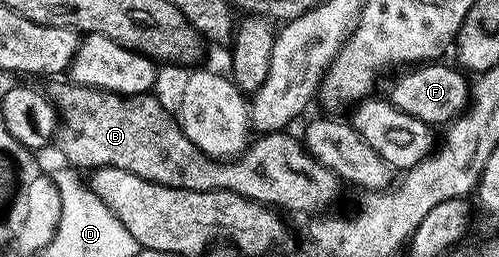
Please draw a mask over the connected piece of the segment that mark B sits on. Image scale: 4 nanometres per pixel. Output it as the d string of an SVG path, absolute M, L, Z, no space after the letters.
M62 81L51 82L54 84L48 90L48 98L60 120L56 132L58 151L70 162L67 164L71 168L115 167L169 187L189 191L234 191L255 203L283 212L299 211L305 217L333 208L330 206L338 199L338 175L320 165L299 140L297 143L292 136L286 135L290 133L263 134L237 159L219 161L188 141L179 120L171 112L170 116L153 94L123 98L69 81L58 82Z

